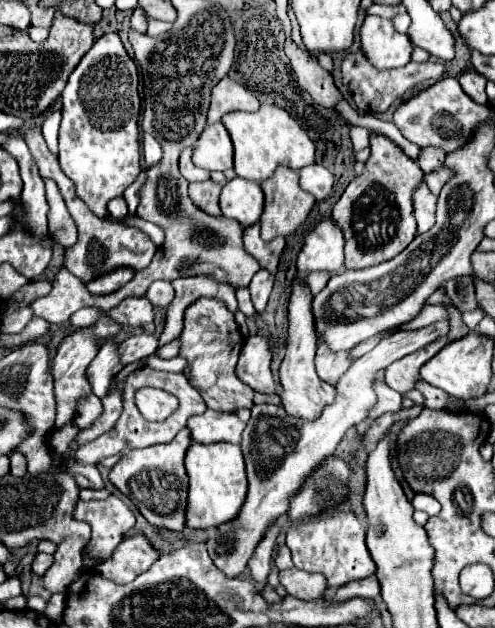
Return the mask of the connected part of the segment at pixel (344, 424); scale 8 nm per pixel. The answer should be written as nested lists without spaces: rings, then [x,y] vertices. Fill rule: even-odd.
[[[438,320],[430,326],[424,326],[420,330],[400,330],[384,340],[358,358],[350,370],[338,380],[338,396],[334,404],[326,406],[324,412],[316,420],[304,420],[296,416],[288,416],[286,410],[278,404],[254,404],[252,406],[252,418],[248,420],[244,432],[242,432],[242,454],[246,462],[246,474],[248,474],[248,494],[246,500],[238,512],[238,516],[230,522],[224,522],[216,526],[216,536],[212,536],[206,546],[212,562],[226,574],[236,578],[246,570],[246,564],[250,556],[254,554],[260,540],[266,536],[266,532],[280,522],[282,516],[288,514],[290,498],[298,494],[304,488],[304,482],[308,476],[328,458],[334,454],[338,442],[342,440],[344,432],[350,426],[356,426],[358,422],[366,420],[368,410],[376,404],[376,394],[372,390],[374,374],[382,368],[388,368],[392,362],[428,346],[440,336],[446,336],[450,330],[450,320]],[[248,434],[258,436],[278,436],[278,440],[254,440]]]

